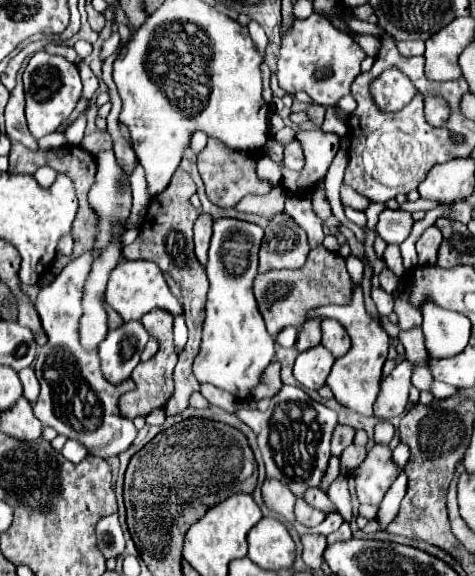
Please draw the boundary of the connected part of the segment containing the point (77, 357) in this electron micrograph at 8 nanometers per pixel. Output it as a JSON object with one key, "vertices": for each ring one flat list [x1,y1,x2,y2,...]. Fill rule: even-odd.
{"vertices":[[86,251,84,255,72,259,56,277,56,281,44,289,40,289,38,299,36,299,36,311,40,315,42,327,48,335,48,343,46,347,42,347,42,351,36,357,36,377,40,381,40,397,34,405,34,415,36,419,42,421,42,425,54,427,60,435,66,435,68,439,74,439,78,443,82,443,90,455,96,455,100,459,110,459,114,455,120,455,122,451,126,451,132,441,136,439,136,427,130,419,122,417,118,413,118,397,126,391,134,389,134,381,126,379,120,385,112,385,106,381,106,377,100,371,100,359,98,359,98,351,88,353,80,343,78,343,78,319,82,317,82,289,86,283,86,275,90,273,90,263,94,263,94,255,98,255,98,251],[82,379,86,381,86,395,80,395,80,387,82,387]]}

